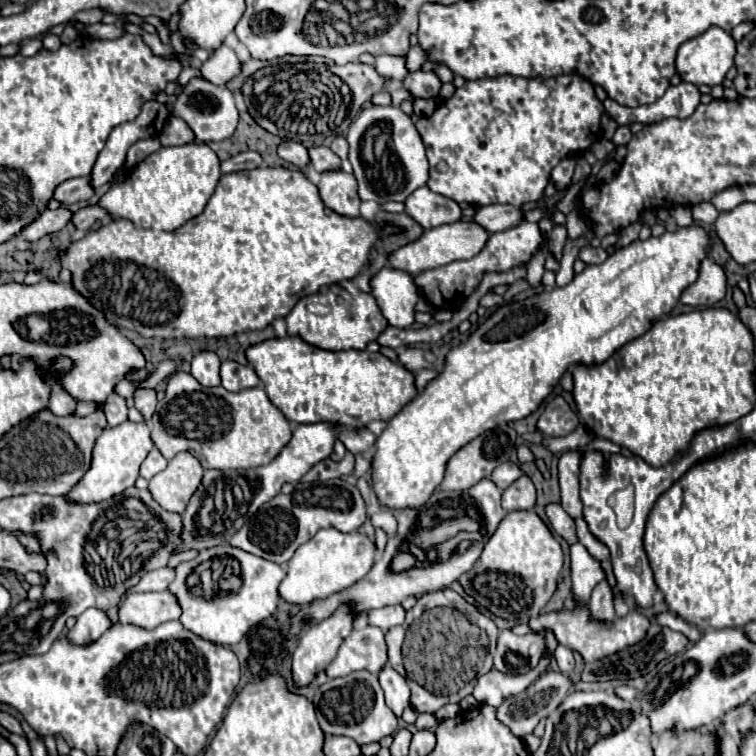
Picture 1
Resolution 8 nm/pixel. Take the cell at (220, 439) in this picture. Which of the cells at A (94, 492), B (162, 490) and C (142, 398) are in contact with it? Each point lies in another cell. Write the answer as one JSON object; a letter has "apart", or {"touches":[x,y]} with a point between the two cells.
{"A":{"touches":[150,435]},"B":{"touches":[192,456]},"C":{"touches":[154,411]}}

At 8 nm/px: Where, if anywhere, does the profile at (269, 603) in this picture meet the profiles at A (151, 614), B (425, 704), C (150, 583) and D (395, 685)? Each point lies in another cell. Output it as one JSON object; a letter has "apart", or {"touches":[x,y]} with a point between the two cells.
{"A":{"touches":[175,601]},"B":"apart","C":{"touches":[172,579]},"D":"apart"}

